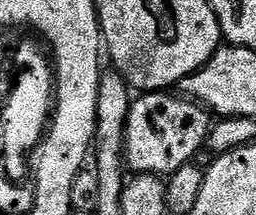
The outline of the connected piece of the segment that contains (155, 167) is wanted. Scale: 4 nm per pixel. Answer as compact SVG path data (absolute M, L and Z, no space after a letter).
M144 92L133 101L128 113L126 136L124 137L124 161L132 174L158 174L167 176L193 161L196 153L205 149L208 131L212 129L213 119L209 111L190 98L177 96L172 92Z

